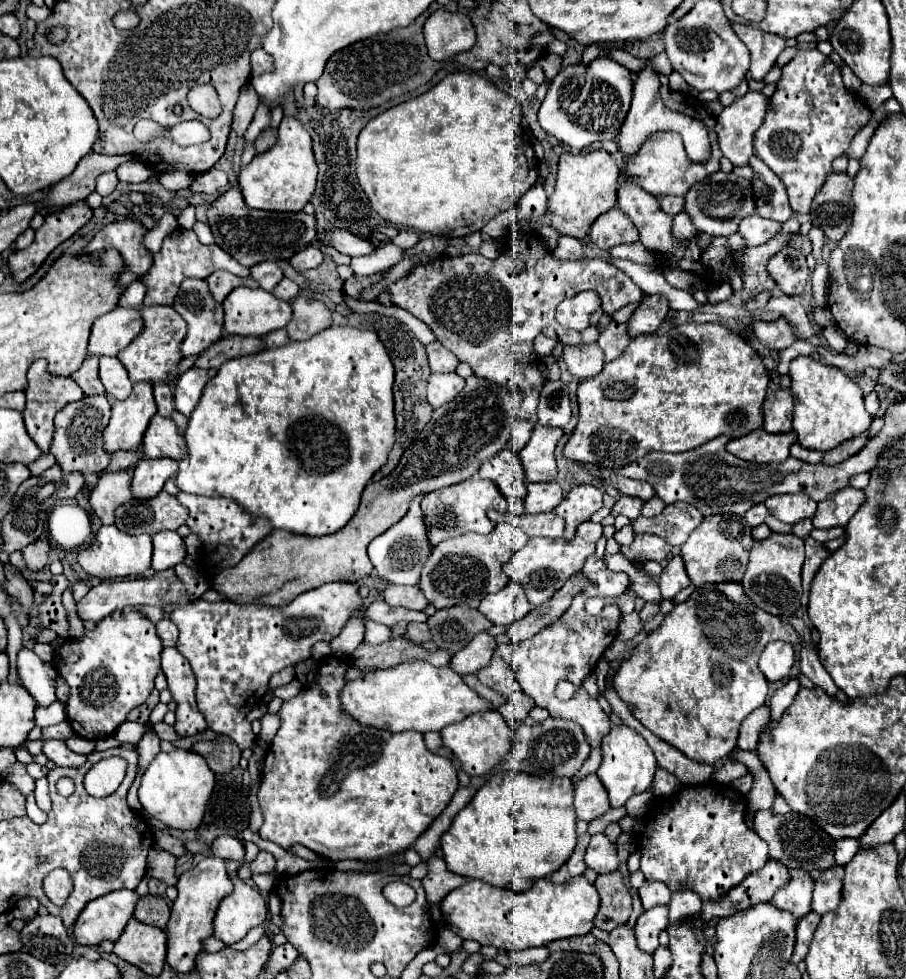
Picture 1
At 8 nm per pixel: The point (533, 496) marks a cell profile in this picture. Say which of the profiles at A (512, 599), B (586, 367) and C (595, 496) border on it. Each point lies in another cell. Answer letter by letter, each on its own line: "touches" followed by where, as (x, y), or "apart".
A: apart
B: apart
C: touches (560, 502)

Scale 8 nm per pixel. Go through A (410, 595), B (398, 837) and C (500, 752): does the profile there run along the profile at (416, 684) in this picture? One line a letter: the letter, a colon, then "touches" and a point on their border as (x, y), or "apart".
A: apart
B: touches (371, 725)
C: touches (465, 717)

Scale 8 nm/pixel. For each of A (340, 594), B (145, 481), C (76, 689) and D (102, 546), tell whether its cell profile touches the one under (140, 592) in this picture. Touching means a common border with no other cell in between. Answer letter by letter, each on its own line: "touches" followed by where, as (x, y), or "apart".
A: touches (178, 603)
B: apart
C: touches (115, 611)
D: touches (122, 578)

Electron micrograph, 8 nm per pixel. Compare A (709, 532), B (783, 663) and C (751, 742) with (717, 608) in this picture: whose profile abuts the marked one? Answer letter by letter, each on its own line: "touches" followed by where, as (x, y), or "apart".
A: touches (719, 582)
B: touches (763, 650)
C: touches (743, 720)

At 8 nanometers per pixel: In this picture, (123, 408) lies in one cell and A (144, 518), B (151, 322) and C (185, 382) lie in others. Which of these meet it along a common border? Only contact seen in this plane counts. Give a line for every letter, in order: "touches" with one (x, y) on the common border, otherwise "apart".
A: apart
B: touches (145, 381)
C: apart

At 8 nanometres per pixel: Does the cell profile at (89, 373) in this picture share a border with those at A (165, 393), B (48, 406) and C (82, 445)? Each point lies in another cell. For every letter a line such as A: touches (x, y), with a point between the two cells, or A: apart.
A: apart
B: touches (77, 384)
C: touches (94, 394)

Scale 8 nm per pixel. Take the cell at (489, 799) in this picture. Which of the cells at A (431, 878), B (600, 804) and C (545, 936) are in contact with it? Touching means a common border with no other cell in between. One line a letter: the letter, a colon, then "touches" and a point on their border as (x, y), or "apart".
A: touches (453, 871)
B: touches (573, 800)
C: touches (504, 887)

